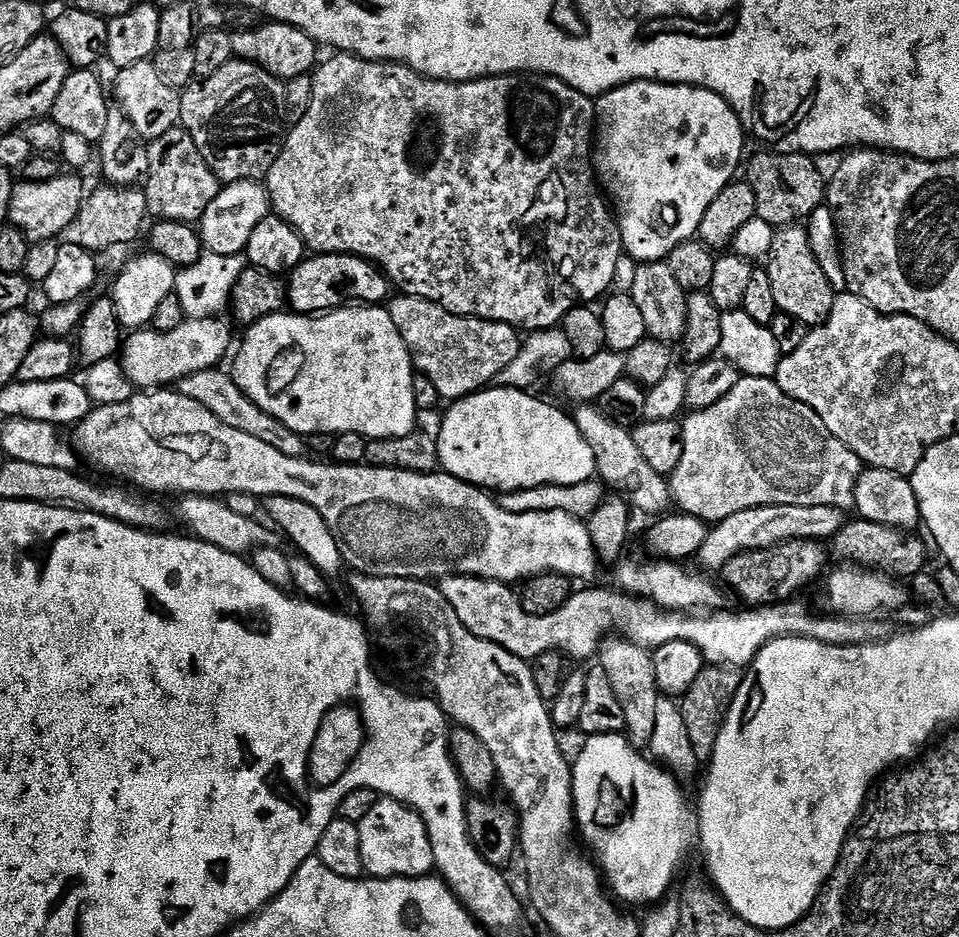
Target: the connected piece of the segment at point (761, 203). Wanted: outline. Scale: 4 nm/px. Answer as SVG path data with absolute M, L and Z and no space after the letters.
M760 150L752 161L749 159L746 164L748 176L746 182L754 190L754 202L756 203L756 215L761 216L763 220L772 224L774 229L786 228L790 224L807 221L808 217L814 214L826 200L826 181L822 174L818 174L818 166L815 159L811 156L804 156L801 152L794 154L778 153L771 150Z

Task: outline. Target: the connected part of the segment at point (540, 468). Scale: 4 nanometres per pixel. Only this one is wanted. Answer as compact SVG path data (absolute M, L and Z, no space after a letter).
M489 386L455 401L436 436L440 468L475 488L497 488L500 494L551 484L574 486L593 479L594 450L582 438L575 419L532 394Z

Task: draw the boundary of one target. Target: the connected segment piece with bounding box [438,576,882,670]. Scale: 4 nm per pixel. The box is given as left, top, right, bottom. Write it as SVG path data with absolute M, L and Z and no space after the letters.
M447 576L446 579L439 581L438 587L440 592L446 598L446 602L450 602L450 606L454 610L454 614L458 614L458 618L462 622L462 626L466 626L466 630L470 630L478 638L486 638L490 642L494 642L498 646L502 646L510 654L514 654L518 658L527 660L529 662L536 659L537 656L546 654L547 652L562 652L565 657L576 660L588 660L597 655L600 651L600 643L609 634L615 634L617 637L629 640L631 644L636 644L639 648L646 648L649 650L655 650L666 646L666 642L690 642L690 646L694 646L699 650L705 665L714 668L739 668L741 670L747 669L748 665L752 663L752 660L762 650L762 646L766 646L770 641L777 640L778 638L786 638L787 636L801 636L807 640L817 640L823 644L866 644L873 640L881 639L882 632L876 625L877 621L872 618L853 618L851 616L838 616L835 614L827 614L828 616L815 616L810 609L804 604L796 604L797 602L785 602L782 604L769 604L767 606L756 606L751 610L740 610L744 612L738 612L733 615L730 612L724 612L725 610L716 610L711 614L689 614L686 612L669 612L663 608L659 608L656 604L653 604L650 600L642 600L631 594L625 594L623 591L615 590L616 592L607 592L604 588L592 588L596 586L588 586L585 592L580 590L573 591L572 596L561 606L558 610L554 610L554 614L546 614L545 616L535 616L534 614L526 614L524 607L520 605L520 597L509 585L500 584L497 580L483 580L482 578L474 578L473 576Z

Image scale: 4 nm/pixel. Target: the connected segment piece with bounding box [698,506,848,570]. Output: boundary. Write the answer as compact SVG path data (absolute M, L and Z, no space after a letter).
M758 506L754 510L742 510L742 514L730 514L709 531L706 542L698 553L699 567L723 570L726 562L743 552L768 549L770 546L792 540L830 540L847 524L847 513L830 506Z

